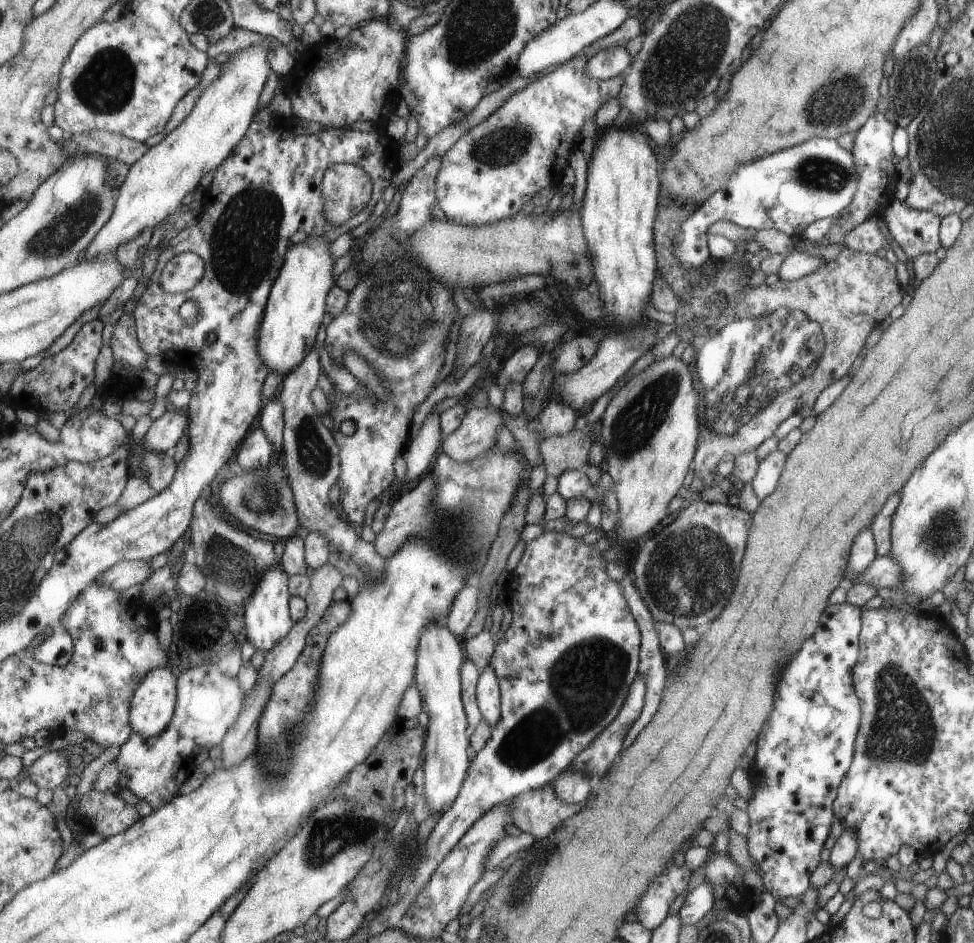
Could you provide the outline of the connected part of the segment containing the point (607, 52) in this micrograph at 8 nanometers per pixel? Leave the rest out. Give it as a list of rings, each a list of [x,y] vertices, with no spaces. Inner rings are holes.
[[[616,46],[601,50],[590,56],[587,62],[587,74],[592,79],[607,80],[617,76],[626,66],[629,66],[632,57],[624,47]]]

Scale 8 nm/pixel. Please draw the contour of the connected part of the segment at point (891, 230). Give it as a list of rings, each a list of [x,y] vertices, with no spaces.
[[[893,198],[881,214],[889,236],[897,242],[907,258],[914,259],[920,254],[935,252],[939,248],[938,225],[941,218],[932,212],[911,208],[904,201]]]

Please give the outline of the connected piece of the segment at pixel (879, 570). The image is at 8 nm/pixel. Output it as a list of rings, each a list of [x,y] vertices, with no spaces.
[[[888,556],[875,557],[868,562],[865,570],[852,578],[850,584],[864,583],[877,590],[878,588],[898,585],[901,577],[901,567],[897,561],[891,560]]]

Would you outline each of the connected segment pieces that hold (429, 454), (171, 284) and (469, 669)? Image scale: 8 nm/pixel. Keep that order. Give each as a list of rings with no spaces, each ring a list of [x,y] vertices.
[[[431,409],[416,436],[408,439],[407,448],[403,451],[402,457],[405,458],[407,469],[405,482],[418,478],[427,470],[442,440],[439,415]]]
[[[186,252],[170,260],[160,276],[160,283],[170,293],[180,293],[195,288],[203,280],[206,264],[194,252]]]
[[[466,660],[463,662],[461,666],[461,697],[470,729],[477,726],[478,722],[483,719],[477,703],[479,676],[481,676],[481,670],[473,661]]]

